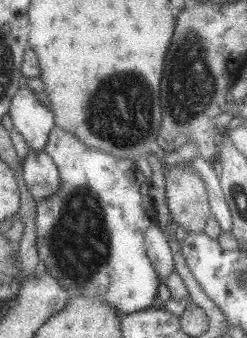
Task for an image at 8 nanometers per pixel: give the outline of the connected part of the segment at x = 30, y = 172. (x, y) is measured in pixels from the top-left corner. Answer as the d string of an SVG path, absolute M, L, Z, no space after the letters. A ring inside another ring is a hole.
M29 150L23 166L22 178L25 181L27 192L35 201L51 197L59 189L59 172L51 157L43 151Z

